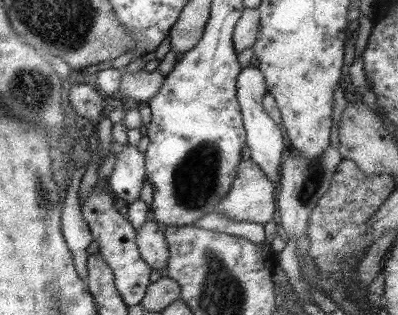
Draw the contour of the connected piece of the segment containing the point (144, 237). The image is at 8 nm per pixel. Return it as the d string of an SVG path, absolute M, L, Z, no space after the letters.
M154 220L145 221L137 231L136 243L141 258L152 270L163 270L168 265L170 250L164 231Z

